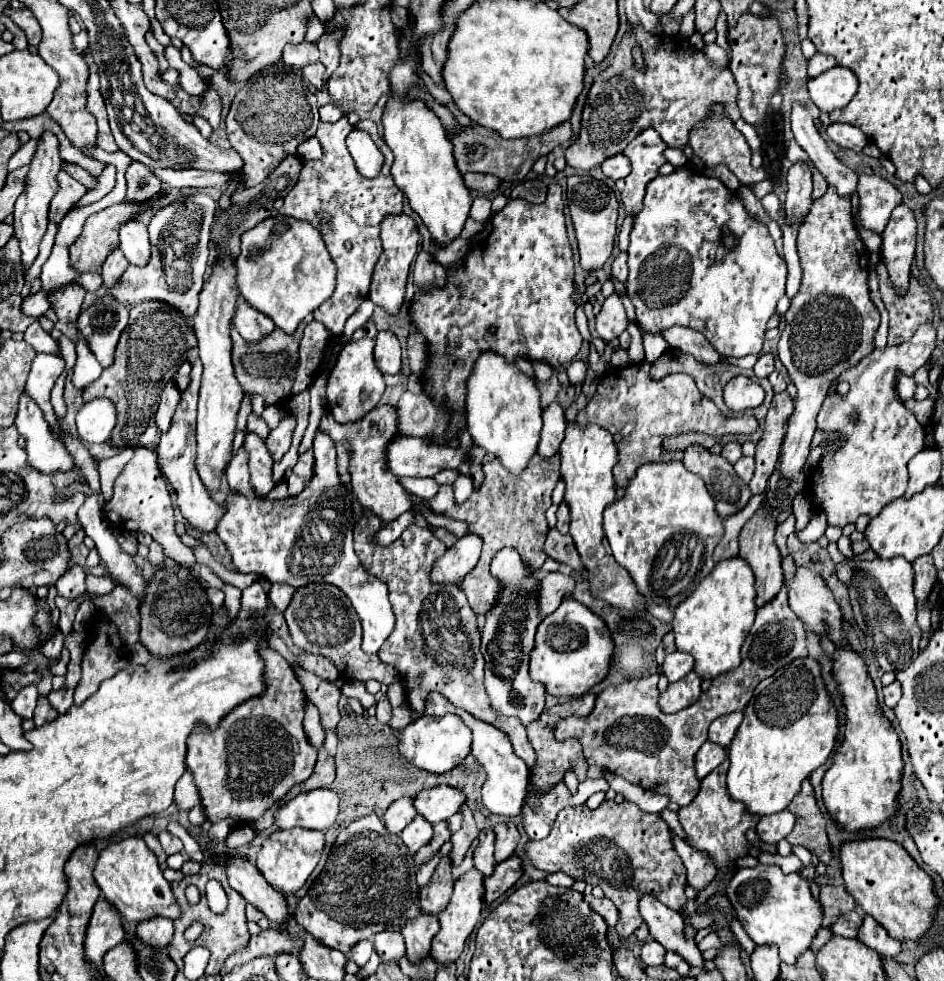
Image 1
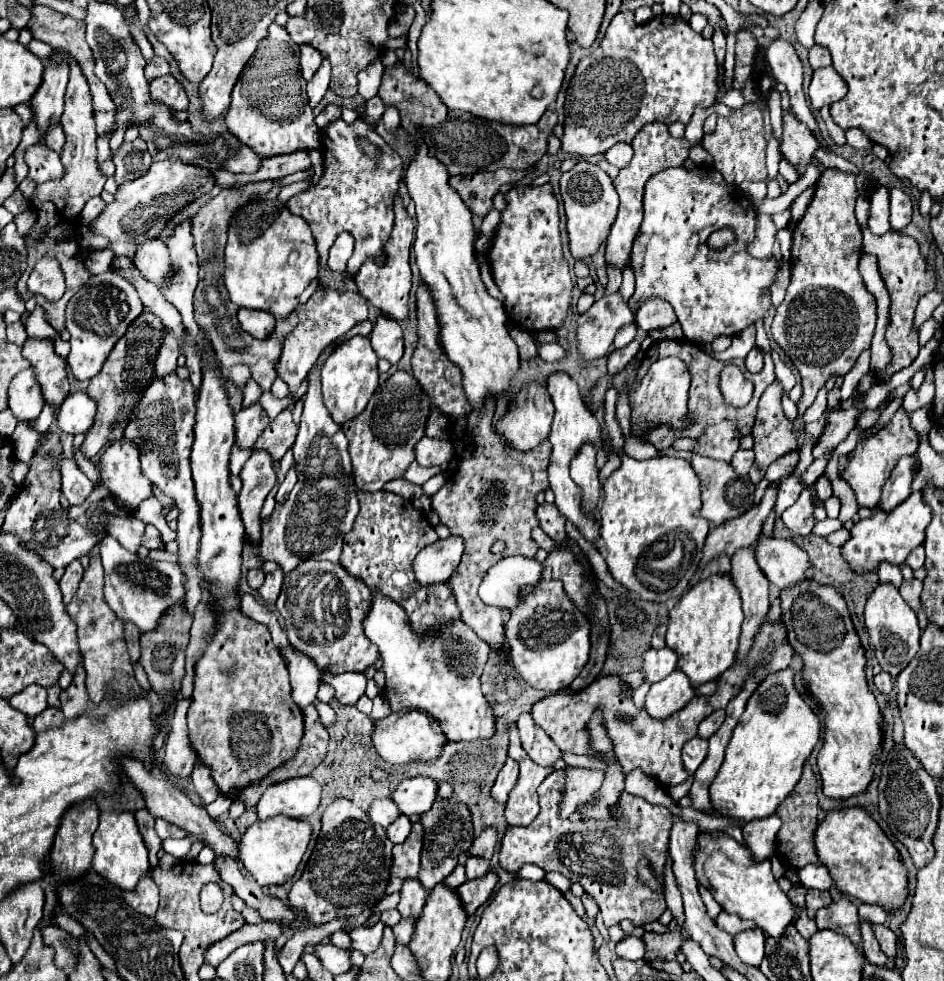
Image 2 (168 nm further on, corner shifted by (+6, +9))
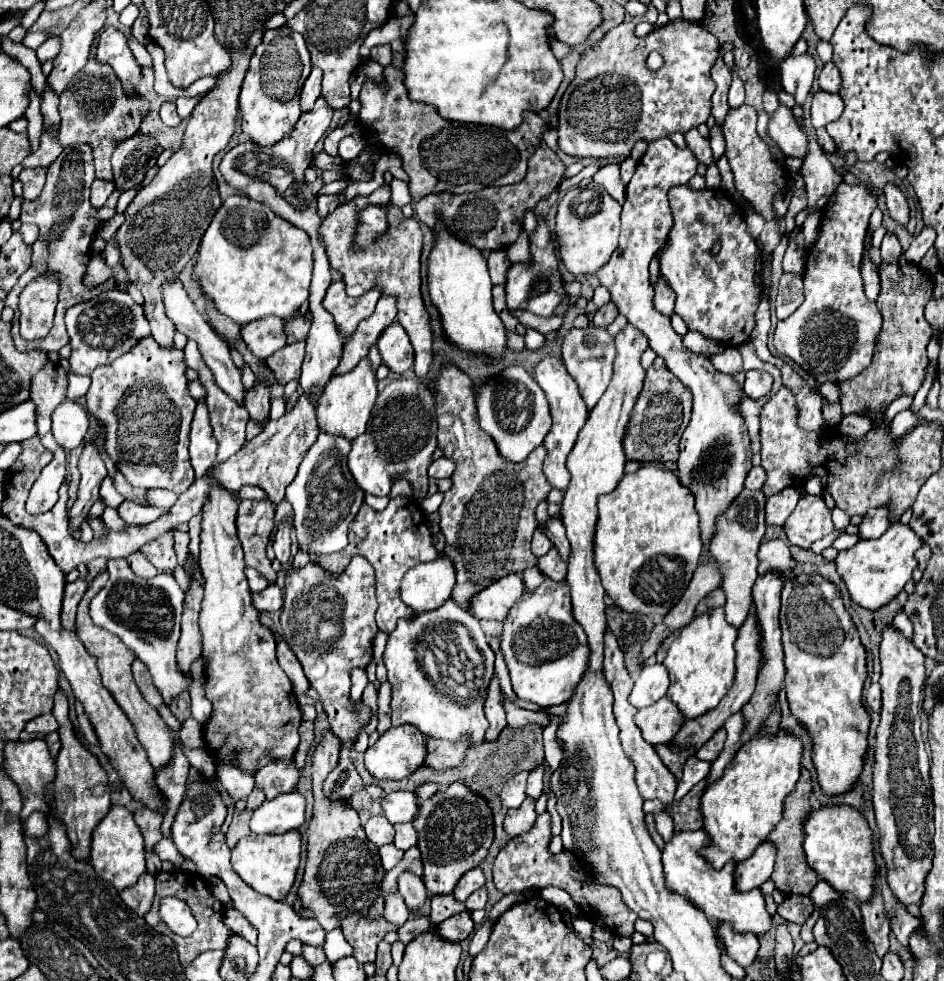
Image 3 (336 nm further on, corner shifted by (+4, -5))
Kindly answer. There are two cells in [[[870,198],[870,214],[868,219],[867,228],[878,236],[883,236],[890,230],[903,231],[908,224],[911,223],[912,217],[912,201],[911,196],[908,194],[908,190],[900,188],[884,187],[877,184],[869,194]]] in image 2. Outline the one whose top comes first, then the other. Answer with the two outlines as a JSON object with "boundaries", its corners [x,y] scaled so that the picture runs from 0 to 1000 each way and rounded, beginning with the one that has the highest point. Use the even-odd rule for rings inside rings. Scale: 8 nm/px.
{"boundaries":[[[[929,188],[921,198],[922,218],[918,232],[930,241],[935,241],[945,234],[942,225],[942,192]]],[[[953,192],[942,193],[942,225],[947,235],[957,235],[965,227],[966,205],[962,194]]]]}

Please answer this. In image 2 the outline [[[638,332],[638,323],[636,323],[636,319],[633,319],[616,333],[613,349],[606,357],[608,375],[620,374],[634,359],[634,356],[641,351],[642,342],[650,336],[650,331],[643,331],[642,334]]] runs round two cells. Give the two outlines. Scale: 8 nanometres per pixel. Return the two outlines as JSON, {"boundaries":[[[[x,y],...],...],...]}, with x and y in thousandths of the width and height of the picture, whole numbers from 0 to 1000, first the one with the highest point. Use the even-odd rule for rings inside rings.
{"boundaries":[[[[671,325],[666,330],[659,332],[658,336],[653,339],[649,356],[657,357],[662,353],[665,353],[667,349],[672,348],[673,345],[676,345],[676,338],[677,332],[676,329],[674,329],[674,325]]],[[[681,337],[681,339],[676,340],[676,345],[673,345],[672,348],[667,349],[665,353],[662,353],[657,357],[648,356],[647,360],[642,364],[644,382],[653,383],[657,381],[669,366],[672,366],[672,363],[679,358],[680,349],[689,343],[688,340],[689,337]]]]}

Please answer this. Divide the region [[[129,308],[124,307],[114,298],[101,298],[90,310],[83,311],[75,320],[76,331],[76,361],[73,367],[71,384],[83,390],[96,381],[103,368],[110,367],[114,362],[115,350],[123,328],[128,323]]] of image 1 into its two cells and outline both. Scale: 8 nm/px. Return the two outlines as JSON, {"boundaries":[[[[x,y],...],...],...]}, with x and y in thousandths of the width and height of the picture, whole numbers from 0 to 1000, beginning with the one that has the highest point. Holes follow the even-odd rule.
{"boundaries":[[[[111,303],[79,326],[79,333],[91,344],[108,375],[121,369],[123,353],[136,324],[137,314],[121,304]]],[[[85,336],[81,337],[81,344],[83,344],[79,352],[82,365],[77,374],[75,391],[83,398],[88,398],[104,386],[109,375],[104,370],[91,344],[87,341]]]]}

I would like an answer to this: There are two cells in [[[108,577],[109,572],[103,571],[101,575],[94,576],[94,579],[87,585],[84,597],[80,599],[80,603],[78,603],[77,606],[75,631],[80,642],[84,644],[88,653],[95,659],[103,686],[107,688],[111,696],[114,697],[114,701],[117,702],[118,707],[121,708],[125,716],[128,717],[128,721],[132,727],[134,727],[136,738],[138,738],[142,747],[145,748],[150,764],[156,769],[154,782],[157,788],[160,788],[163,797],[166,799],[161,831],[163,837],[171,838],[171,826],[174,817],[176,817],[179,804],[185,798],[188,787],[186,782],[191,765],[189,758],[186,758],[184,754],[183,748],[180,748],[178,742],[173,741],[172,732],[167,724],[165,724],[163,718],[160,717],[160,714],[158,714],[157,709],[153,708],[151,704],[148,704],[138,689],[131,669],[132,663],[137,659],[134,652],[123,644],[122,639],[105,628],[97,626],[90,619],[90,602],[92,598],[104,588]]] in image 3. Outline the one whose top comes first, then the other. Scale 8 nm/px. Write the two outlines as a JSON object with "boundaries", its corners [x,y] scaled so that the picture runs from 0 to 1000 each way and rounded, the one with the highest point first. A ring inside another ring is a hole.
{"boundaries":[[[[109,582],[107,586],[100,587],[100,590],[92,596],[89,609],[85,611],[85,615],[82,618],[79,643],[85,654],[89,656],[93,666],[101,672],[109,699],[113,701],[118,709],[121,710],[121,715],[124,716],[125,721],[136,731],[136,735],[142,741],[144,752],[146,752],[148,758],[155,765],[159,779],[161,779],[163,784],[166,784],[177,779],[183,771],[184,755],[182,753],[182,746],[175,738],[173,732],[169,731],[169,728],[167,728],[166,723],[162,722],[153,713],[142,694],[139,682],[140,676],[145,672],[142,665],[135,661],[125,648],[100,636],[94,628],[95,614],[110,599],[114,588],[115,583]]],[[[184,755],[183,771],[180,776],[165,784],[163,797],[175,812],[175,826],[171,847],[173,853],[181,854],[181,842],[186,833],[190,820],[195,815],[198,806],[201,776],[197,773],[194,762]]]]}

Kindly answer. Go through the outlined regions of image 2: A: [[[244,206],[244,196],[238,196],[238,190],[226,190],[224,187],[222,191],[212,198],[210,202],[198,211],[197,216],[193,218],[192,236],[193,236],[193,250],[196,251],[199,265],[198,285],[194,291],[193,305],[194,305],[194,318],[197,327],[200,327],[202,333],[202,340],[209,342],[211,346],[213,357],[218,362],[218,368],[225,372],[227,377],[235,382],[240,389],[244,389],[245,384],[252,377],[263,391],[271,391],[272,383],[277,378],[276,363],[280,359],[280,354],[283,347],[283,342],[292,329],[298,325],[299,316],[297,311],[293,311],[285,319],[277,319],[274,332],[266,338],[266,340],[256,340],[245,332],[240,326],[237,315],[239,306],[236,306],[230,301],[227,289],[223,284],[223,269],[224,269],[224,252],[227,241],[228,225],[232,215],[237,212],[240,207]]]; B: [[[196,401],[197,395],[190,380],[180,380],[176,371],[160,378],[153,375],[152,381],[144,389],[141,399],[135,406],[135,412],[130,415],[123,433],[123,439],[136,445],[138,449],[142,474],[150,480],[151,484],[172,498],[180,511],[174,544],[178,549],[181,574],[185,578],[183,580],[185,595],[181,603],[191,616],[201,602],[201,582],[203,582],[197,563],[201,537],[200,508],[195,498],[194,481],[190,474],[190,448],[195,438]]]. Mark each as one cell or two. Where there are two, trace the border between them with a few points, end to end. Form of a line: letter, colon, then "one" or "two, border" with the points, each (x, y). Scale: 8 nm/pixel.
A: two, border (225, 373), (235, 363), (243, 362), (249, 367), (251, 376)
B: one

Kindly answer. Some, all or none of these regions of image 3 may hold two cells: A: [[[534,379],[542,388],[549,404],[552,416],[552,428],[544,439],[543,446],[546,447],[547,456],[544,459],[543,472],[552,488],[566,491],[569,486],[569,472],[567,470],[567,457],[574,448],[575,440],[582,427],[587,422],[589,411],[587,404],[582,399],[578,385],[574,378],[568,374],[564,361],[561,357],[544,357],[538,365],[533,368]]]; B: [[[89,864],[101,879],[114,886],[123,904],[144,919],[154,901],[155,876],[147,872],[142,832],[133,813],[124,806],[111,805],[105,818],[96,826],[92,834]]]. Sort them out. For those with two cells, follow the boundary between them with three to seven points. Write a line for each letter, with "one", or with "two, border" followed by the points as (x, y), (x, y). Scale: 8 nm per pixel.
A: one
B: two, border (146, 871), (134, 885), (119, 892)

